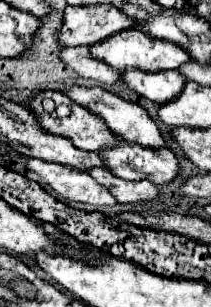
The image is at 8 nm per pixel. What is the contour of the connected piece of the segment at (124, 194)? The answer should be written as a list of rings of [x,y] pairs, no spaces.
[[[88,169],[88,173],[104,185],[120,203],[138,203],[152,201],[158,197],[158,187],[150,181],[122,181],[114,177],[108,169]]]

